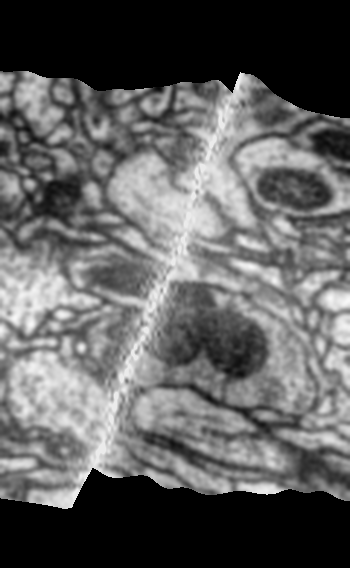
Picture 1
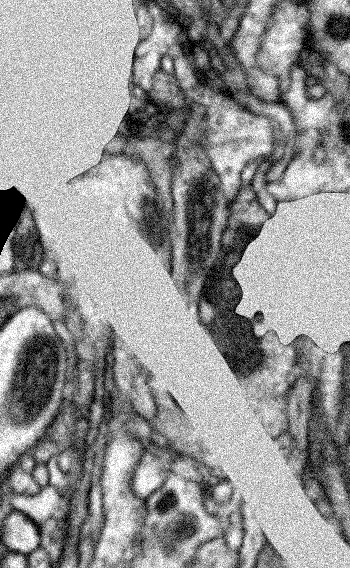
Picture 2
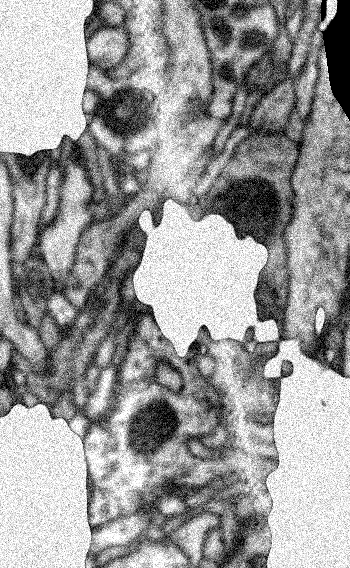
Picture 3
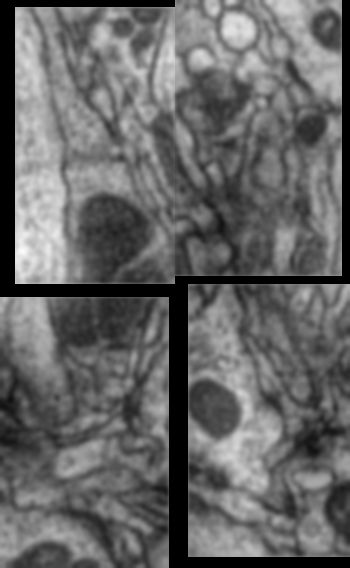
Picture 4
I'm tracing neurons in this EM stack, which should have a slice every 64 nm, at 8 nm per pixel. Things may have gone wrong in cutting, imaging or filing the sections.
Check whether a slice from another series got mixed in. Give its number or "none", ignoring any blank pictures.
none

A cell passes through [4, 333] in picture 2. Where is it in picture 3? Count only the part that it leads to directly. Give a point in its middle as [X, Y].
[57, 245]

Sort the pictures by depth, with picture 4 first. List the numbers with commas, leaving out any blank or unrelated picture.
4, 3, 1, 2

